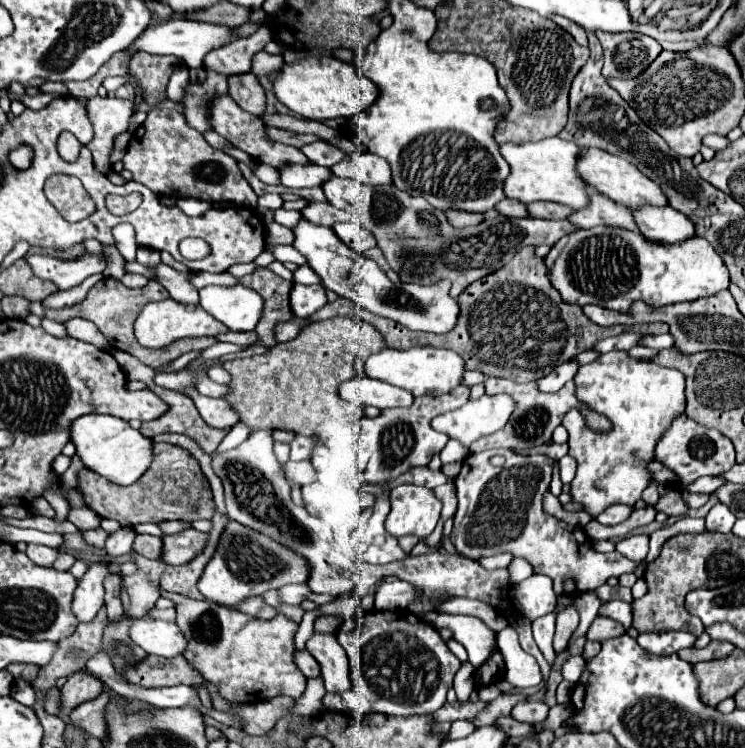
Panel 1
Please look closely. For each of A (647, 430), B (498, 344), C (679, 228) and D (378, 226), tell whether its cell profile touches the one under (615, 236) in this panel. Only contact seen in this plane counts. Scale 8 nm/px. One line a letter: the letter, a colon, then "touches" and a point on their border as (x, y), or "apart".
A: apart
B: touches (556, 289)
C: touches (664, 242)
D: touches (566, 234)

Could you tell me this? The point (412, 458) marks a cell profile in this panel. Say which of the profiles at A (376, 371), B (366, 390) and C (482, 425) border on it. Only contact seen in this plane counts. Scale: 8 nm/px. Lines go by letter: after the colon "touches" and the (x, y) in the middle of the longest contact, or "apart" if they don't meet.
A: touches (439, 394)
B: touches (398, 406)
C: touches (441, 414)

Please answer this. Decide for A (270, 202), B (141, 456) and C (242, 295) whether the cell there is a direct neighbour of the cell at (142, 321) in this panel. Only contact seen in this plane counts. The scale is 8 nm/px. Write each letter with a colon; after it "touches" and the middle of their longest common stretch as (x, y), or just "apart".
A: apart
B: apart
C: touches (213, 316)

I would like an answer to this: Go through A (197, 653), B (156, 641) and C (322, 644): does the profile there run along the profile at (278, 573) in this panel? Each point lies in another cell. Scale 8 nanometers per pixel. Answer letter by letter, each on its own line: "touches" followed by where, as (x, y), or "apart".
A: touches (218, 604)
B: apart
C: apart

